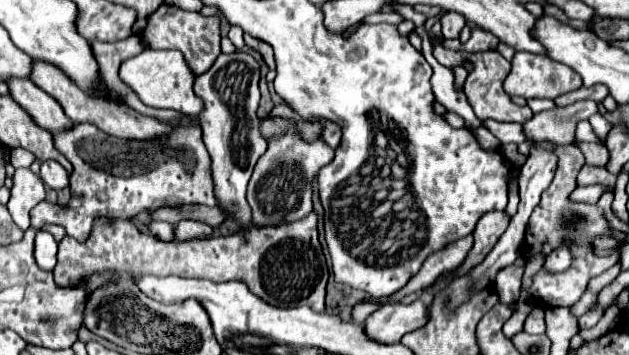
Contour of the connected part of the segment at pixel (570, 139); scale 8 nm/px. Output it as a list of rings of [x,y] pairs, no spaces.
[[[577,101],[565,107],[553,107],[533,115],[523,123],[523,133],[533,141],[555,141],[555,143],[575,143],[575,125],[581,119],[589,119],[597,113],[595,101]]]

